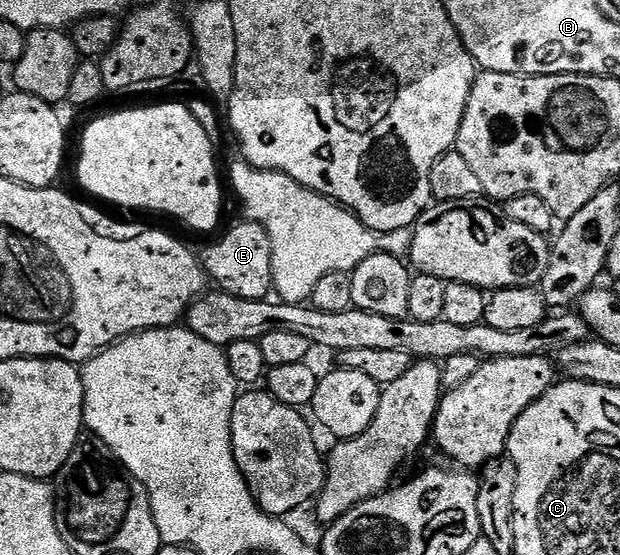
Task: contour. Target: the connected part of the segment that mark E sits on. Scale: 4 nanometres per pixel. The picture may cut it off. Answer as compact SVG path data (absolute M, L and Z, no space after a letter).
M240 221L217 243L212 243L202 251L202 262L207 274L218 282L230 295L243 299L268 299L273 294L272 286L272 241L270 233L261 223Z

